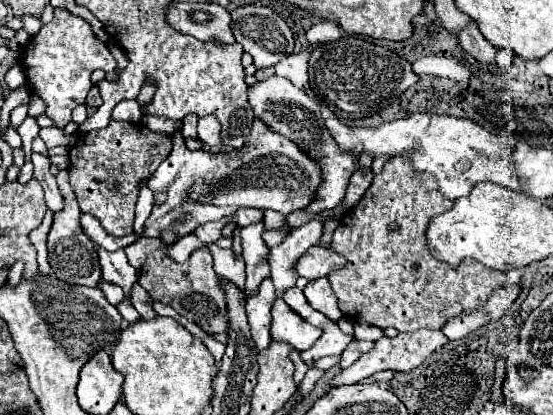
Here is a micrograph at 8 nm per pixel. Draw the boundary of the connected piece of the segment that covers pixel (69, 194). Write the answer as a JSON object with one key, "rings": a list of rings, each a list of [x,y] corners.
{"rings":[[[68,170],[59,171],[56,179],[58,179],[60,191],[62,191],[62,197],[64,197],[64,209],[54,213],[54,223],[48,233],[48,261],[52,265],[52,275],[64,283],[96,287],[98,279],[102,275],[100,263],[98,263],[98,253],[96,253],[94,243],[84,235],[84,231],[80,227],[80,221],[78,221],[80,207],[78,207],[78,201],[74,199],[74,191],[68,183]]]}

